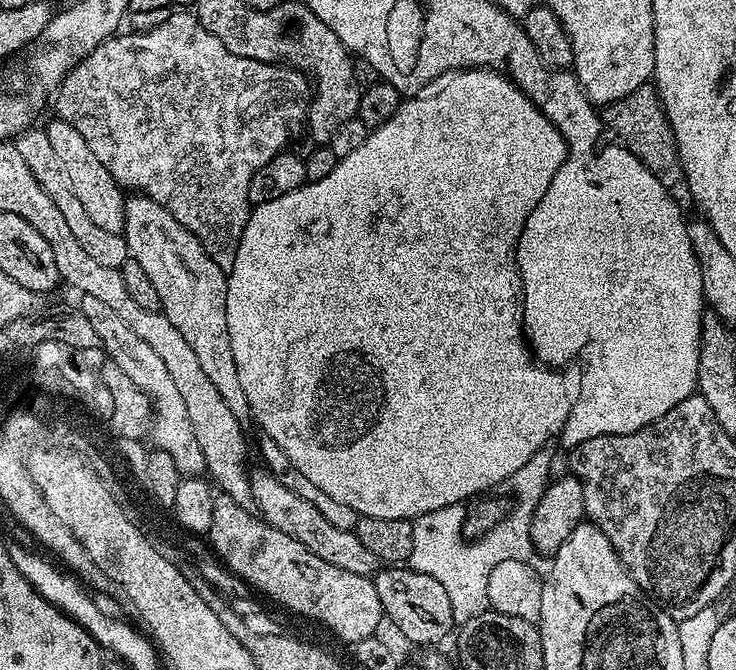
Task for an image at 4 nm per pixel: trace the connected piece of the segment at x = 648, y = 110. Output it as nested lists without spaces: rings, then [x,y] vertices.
[[[649,82],[638,86],[638,90],[633,90],[631,94],[626,94],[626,98],[618,98],[618,102],[607,105],[602,112],[602,120],[613,132],[615,139],[623,147],[630,150],[644,163],[646,170],[650,170],[669,190],[675,189],[683,181],[684,171],[682,162],[678,158],[678,146],[674,138],[674,130],[666,118],[666,110],[662,106],[660,96],[656,93],[655,83]]]

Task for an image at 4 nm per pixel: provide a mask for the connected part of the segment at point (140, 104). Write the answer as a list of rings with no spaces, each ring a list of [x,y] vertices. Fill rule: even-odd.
[[[188,10],[173,11],[172,16],[166,18],[166,22],[162,22],[162,26],[149,32],[136,32],[131,34],[132,36],[124,35],[117,34],[110,37],[109,40],[103,40],[81,64],[76,65],[64,77],[54,96],[54,101],[56,100],[55,115],[61,120],[70,122],[70,126],[74,126],[74,130],[78,130],[78,134],[82,134],[82,138],[86,138],[86,142],[90,142],[90,150],[94,150],[94,154],[101,160],[102,166],[106,166],[106,170],[110,170],[110,174],[116,179],[121,189],[133,188],[133,193],[160,203],[190,234],[197,236],[197,240],[205,248],[206,254],[218,264],[224,273],[228,273],[234,266],[234,254],[238,254],[238,242],[242,238],[242,230],[246,230],[250,211],[248,202],[250,178],[254,178],[254,174],[258,170],[262,170],[262,166],[266,166],[266,162],[270,162],[270,158],[285,151],[291,145],[288,143],[305,127],[310,103],[309,77],[280,62],[267,64],[261,60],[242,58],[238,54],[226,50],[224,43],[218,38],[214,38],[214,34],[210,34],[210,30],[206,30],[206,26],[202,26],[200,19]]]

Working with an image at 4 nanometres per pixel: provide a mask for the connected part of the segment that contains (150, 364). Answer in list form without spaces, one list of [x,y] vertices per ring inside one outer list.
[[[80,296],[78,302],[78,311],[86,314],[90,326],[94,326],[94,334],[98,334],[107,359],[114,361],[122,374],[126,374],[126,378],[130,378],[130,382],[134,382],[134,386],[138,386],[150,401],[152,444],[174,458],[181,474],[203,473],[204,455],[198,446],[198,438],[194,438],[194,426],[190,422],[190,414],[186,414],[186,402],[182,402],[182,394],[178,394],[178,386],[174,386],[162,358],[158,358],[155,350],[142,342],[142,338],[138,338],[138,334],[134,334],[134,330],[130,330],[130,326],[126,326],[126,322],[122,322],[122,318],[118,318],[118,314],[114,314],[114,310],[110,310],[110,306],[105,306],[99,298]]]

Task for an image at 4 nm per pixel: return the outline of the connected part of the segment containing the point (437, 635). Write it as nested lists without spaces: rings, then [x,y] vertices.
[[[384,566],[381,567],[378,572],[376,572],[374,576],[374,583],[376,585],[376,589],[378,590],[378,602],[382,602],[382,606],[384,607],[384,614],[387,620],[387,623],[392,623],[394,627],[397,628],[398,631],[401,632],[402,635],[405,636],[406,639],[409,640],[412,644],[432,644],[428,646],[436,646],[436,643],[439,640],[444,640],[453,635],[454,632],[454,614],[450,610],[450,597],[446,595],[446,589],[442,587],[440,583],[438,583],[435,578],[430,578],[430,574],[422,574],[418,570],[414,570],[410,566]]]

